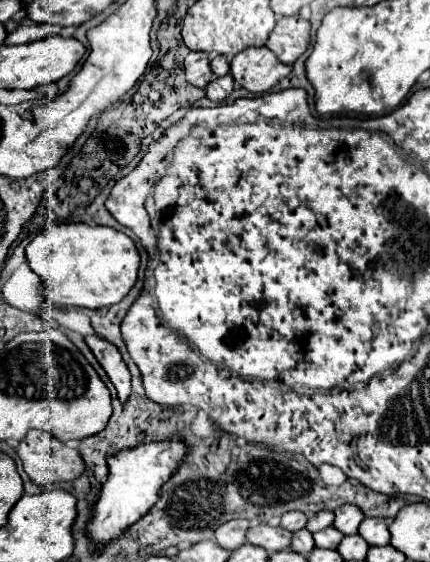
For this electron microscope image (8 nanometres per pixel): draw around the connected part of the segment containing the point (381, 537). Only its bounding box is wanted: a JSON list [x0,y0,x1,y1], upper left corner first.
[358,517,390,545]

